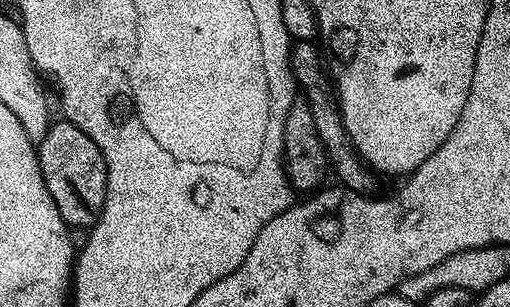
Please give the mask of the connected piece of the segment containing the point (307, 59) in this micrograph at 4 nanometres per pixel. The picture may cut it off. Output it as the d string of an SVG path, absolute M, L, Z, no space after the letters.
M300 39L291 49L291 71L295 75L298 90L313 113L313 122L317 124L317 133L321 136L321 145L325 145L327 162L338 182L351 191L371 193L375 187L376 172L364 163L351 144L351 138L343 127L339 117L336 100L333 98L333 84L328 68L325 66L325 55L318 42Z

